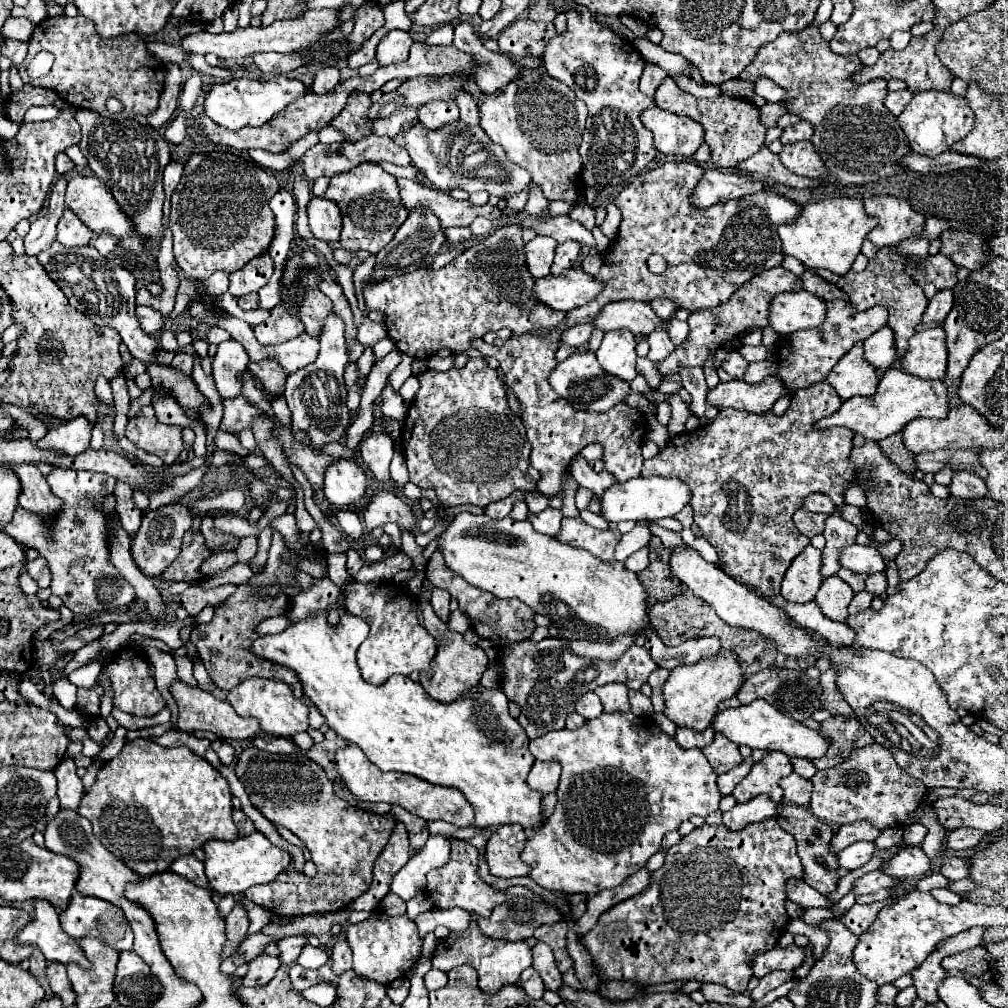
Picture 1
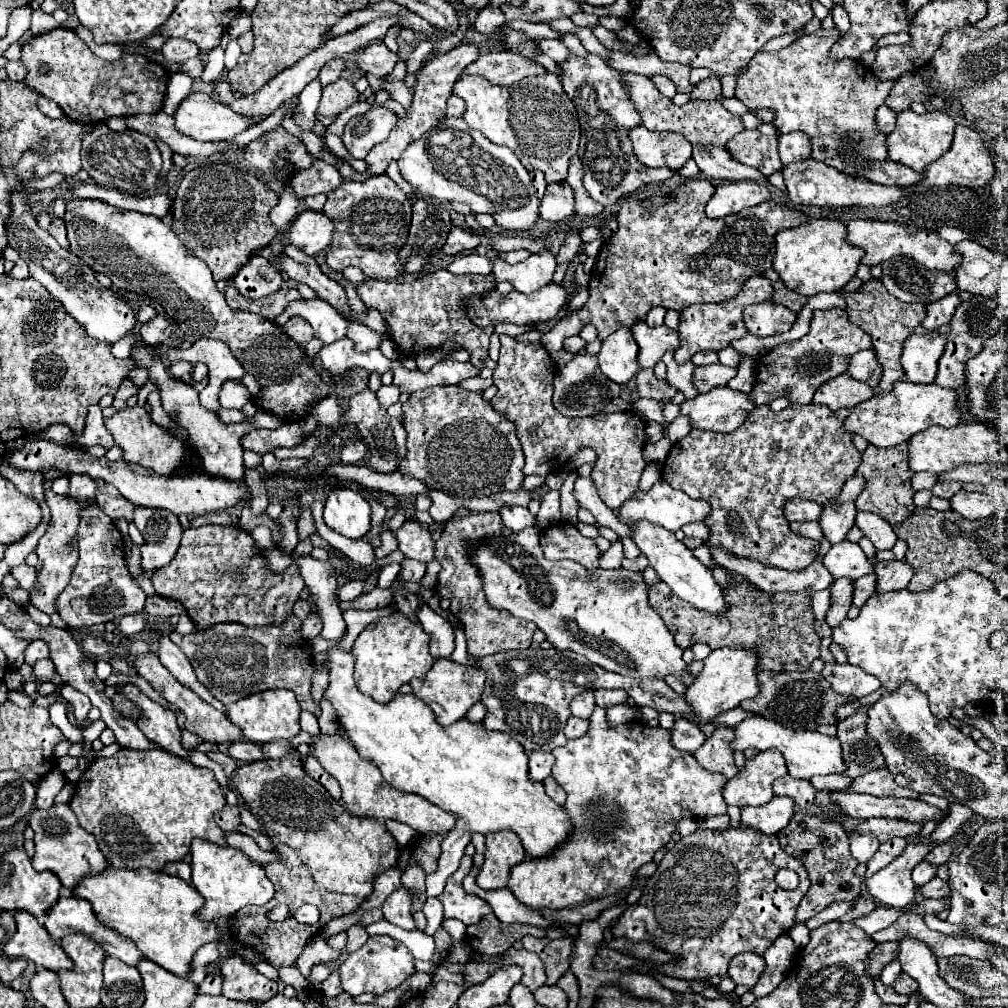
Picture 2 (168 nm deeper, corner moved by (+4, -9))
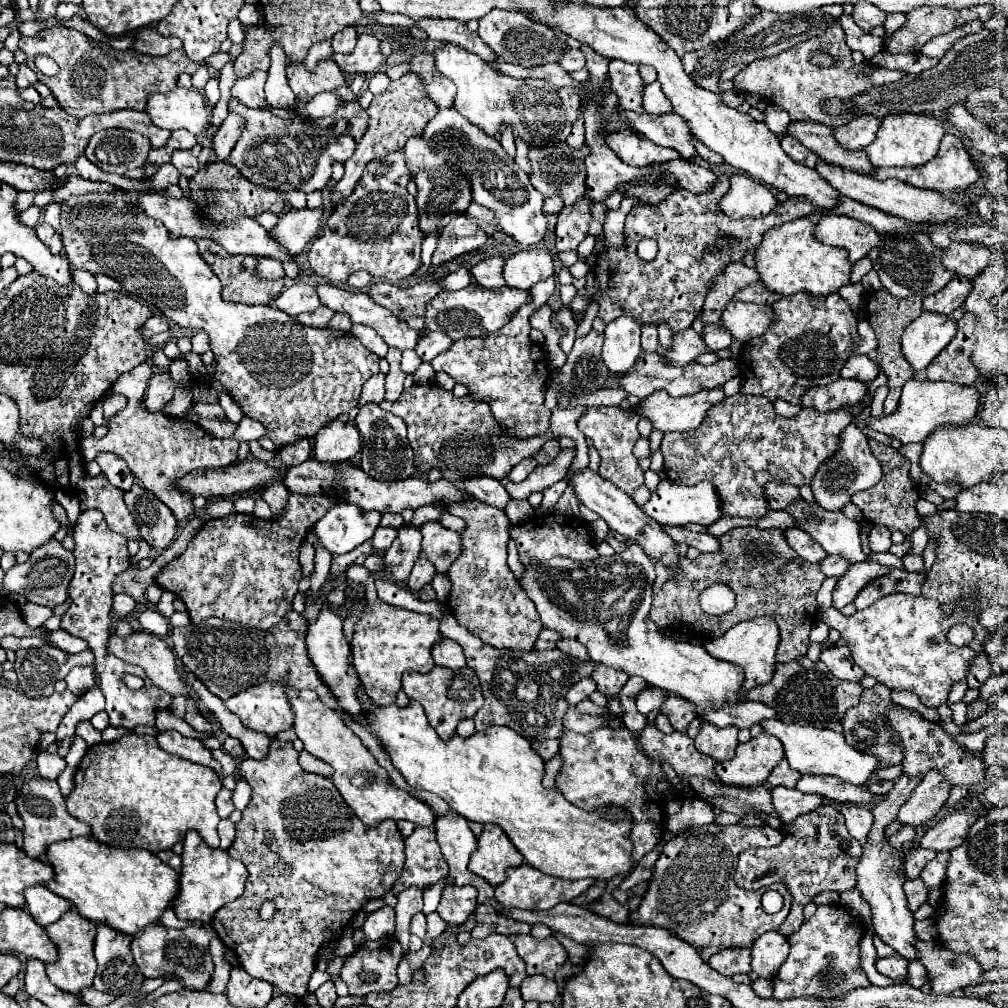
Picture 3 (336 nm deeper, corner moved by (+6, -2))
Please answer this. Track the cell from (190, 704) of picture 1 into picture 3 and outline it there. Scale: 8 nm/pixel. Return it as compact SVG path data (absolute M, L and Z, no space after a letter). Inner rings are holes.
M135 631L133 635L129 635L129 637L125 637L125 639L111 635L107 647L109 647L109 649L113 651L113 655L117 655L119 659L123 659L123 661L127 661L127 663L131 663L131 665L143 667L143 671L147 673L147 677L149 677L159 689L167 691L171 697L183 695L185 699L193 699L193 695L191 695L191 691L187 689L185 681L183 681L183 679L179 677L179 673L177 673L177 657L175 657L175 653L171 651L171 647L169 647L161 637L151 635L151 633L145 633L145 631Z

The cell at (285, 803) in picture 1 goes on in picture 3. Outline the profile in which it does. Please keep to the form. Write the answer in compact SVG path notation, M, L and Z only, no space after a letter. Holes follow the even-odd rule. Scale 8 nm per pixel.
M275 739L275 745L271 745L265 759L255 761L247 757L241 761L239 777L251 785L253 797L243 811L243 819L235 825L237 837L229 847L229 855L245 863L249 881L245 893L237 901L223 905L223 909L215 913L211 925L221 941L237 953L241 967L249 975L269 981L283 993L303 997L307 993L311 971L315 969L317 951L339 939L341 929L349 925L353 915L369 899L383 897L393 887L401 875L405 853L403 835L395 821L387 819L375 827L361 823L343 801L333 781L303 771L297 757L299 753L293 743L281 743ZM265 899L271 899L277 905L277 915L273 920L263 920L259 916L259 907Z

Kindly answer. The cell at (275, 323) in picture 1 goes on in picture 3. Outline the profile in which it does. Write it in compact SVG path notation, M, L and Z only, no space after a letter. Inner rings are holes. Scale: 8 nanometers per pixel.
M321 305L315 313L301 313L301 315L299 315L299 317L295 317L295 319L297 319L301 325L323 329L323 327L327 325L327 321L329 321L333 315L335 315L335 313L333 313L329 307Z

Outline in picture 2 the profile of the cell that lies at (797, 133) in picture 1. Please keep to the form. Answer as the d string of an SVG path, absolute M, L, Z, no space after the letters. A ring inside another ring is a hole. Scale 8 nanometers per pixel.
M799 132L781 134L779 136L779 154L781 154L781 162L785 166L791 164L791 162L799 162L799 160L811 158L809 138L805 138L805 134L799 134Z

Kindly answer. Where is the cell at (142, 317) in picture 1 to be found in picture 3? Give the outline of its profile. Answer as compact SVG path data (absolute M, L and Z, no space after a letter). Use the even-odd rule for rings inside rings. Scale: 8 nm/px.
M153 315L151 319L147 319L147 321L145 321L145 325L141 327L141 333L143 333L143 337L145 337L145 339L149 339L151 335L161 333L161 331L167 331L167 329L169 329L167 319L165 319L165 317L157 317L157 315Z

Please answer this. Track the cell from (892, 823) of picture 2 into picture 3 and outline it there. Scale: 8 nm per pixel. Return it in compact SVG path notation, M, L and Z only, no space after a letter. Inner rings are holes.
M929 771L921 779L919 787L915 787L915 791L911 791L911 797L907 799L907 803L903 803L903 807L899 807L899 815L895 817L895 821L901 825L907 823L907 825L915 825L915 827L925 825L945 805L947 797L949 797L949 789L951 789L951 785L937 771Z

